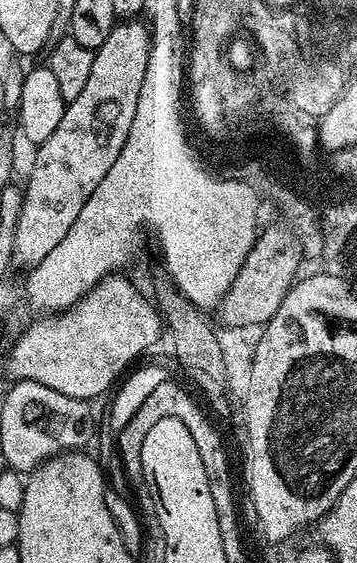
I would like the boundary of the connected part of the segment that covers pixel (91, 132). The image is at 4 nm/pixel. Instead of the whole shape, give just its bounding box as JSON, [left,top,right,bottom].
[28,18,151,216]

